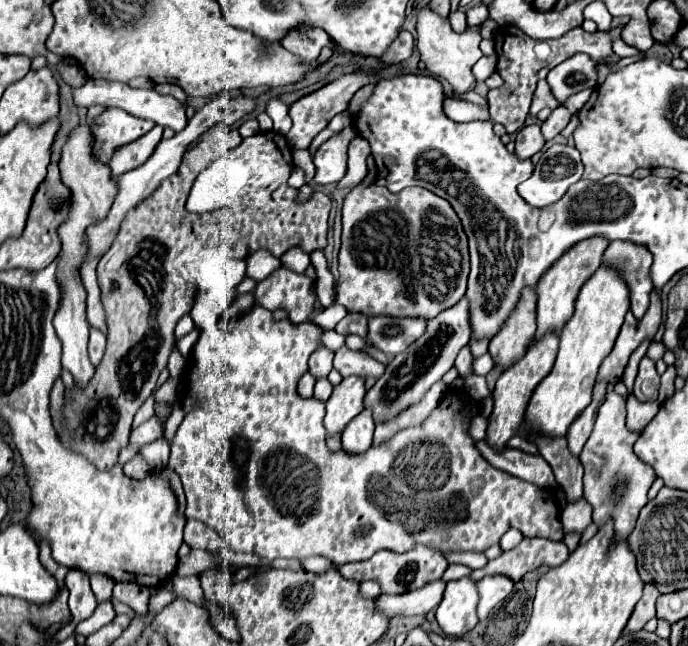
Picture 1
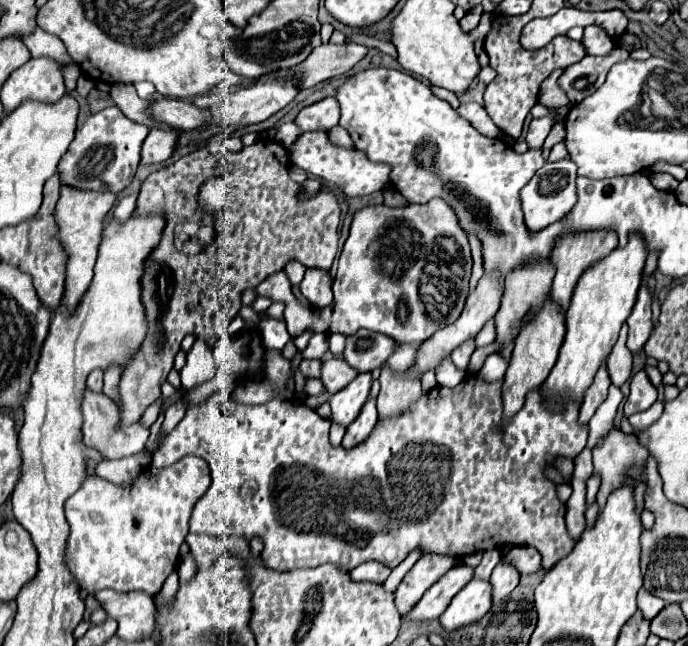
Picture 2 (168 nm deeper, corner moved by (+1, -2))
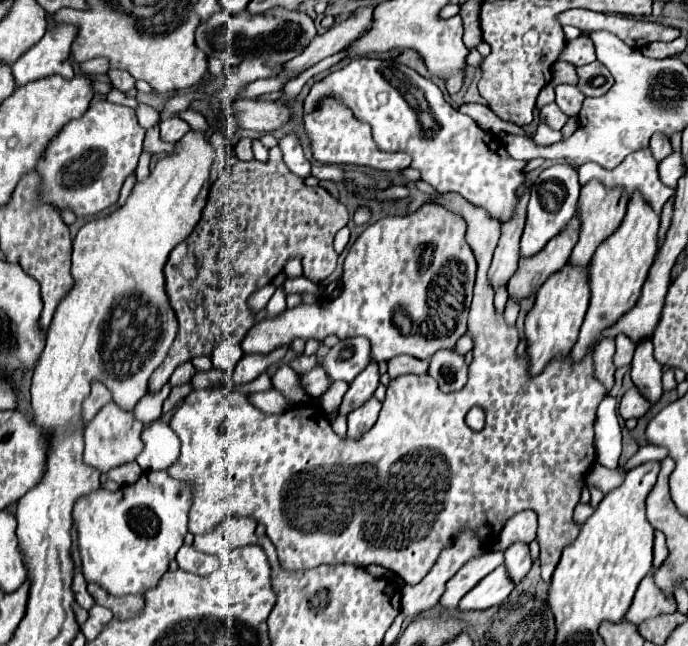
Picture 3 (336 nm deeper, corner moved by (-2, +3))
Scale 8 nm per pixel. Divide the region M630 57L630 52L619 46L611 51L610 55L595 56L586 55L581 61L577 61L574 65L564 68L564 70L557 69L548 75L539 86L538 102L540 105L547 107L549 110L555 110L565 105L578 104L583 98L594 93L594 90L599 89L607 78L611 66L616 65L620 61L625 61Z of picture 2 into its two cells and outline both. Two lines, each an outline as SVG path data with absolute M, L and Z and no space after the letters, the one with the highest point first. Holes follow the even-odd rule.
M615 46L610 55L588 54L581 61L562 70L561 76L558 77L558 86L567 94L570 105L578 104L603 85L611 66L629 57L630 52L619 46Z
M561 69L551 72L539 86L538 102L549 110L555 110L570 104L567 94L558 86L558 77L561 74Z

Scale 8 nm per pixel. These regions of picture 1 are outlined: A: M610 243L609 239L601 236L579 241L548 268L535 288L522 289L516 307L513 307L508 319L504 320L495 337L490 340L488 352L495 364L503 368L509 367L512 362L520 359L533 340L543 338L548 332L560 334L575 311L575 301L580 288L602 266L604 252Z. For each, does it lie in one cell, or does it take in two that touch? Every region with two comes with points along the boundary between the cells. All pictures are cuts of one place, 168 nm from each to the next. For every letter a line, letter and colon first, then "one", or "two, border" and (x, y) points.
A: two, border (535, 287), (537, 295), (535, 338)

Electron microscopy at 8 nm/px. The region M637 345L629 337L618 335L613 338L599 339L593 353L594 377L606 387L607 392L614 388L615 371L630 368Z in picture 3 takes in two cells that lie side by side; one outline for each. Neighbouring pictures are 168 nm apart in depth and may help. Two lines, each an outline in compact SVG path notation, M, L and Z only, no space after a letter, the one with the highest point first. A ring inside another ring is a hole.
M618 335L615 337L615 354L613 357L614 365L620 369L623 367L630 368L633 354L637 345L629 340L629 337Z
M603 338L595 343L593 353L594 377L606 387L607 392L614 388L615 371L613 357L615 354L615 339Z

